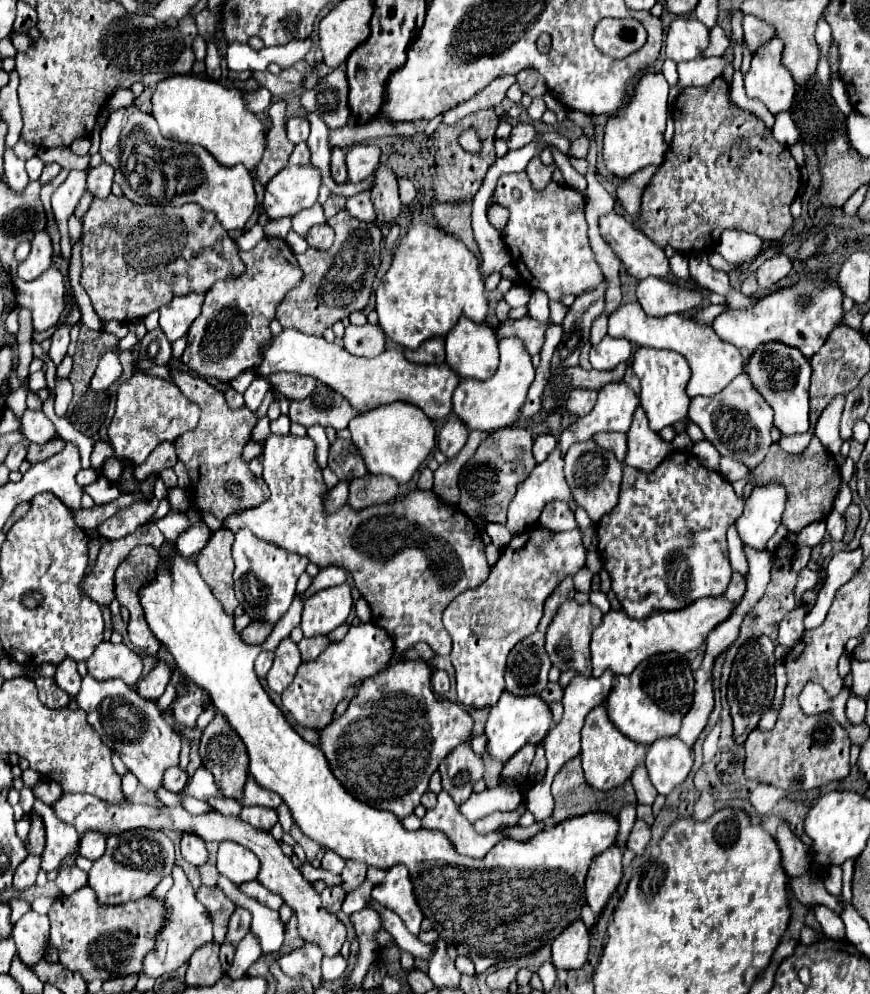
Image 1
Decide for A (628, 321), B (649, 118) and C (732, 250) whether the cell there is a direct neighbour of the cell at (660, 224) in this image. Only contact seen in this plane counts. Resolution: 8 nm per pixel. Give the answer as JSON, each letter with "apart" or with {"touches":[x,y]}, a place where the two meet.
{"A":"apart","B":{"touches":[665,156]},"C":{"touches":[741,230]}}

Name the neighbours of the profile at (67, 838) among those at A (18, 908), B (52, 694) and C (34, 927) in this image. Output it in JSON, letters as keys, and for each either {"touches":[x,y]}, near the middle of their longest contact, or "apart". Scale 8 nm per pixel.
{"A":"apart","B":"apart","C":"apart"}

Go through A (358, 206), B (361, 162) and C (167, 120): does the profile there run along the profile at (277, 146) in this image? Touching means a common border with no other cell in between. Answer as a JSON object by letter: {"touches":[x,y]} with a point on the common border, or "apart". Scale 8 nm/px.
{"A":"apart","B":"apart","C":{"touches":[263,150]}}

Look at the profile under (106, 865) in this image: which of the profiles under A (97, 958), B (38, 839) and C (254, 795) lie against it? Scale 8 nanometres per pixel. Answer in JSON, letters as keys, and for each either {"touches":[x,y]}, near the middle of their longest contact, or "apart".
{"A":{"touches":[113,905]},"B":"apart","C":"apart"}

